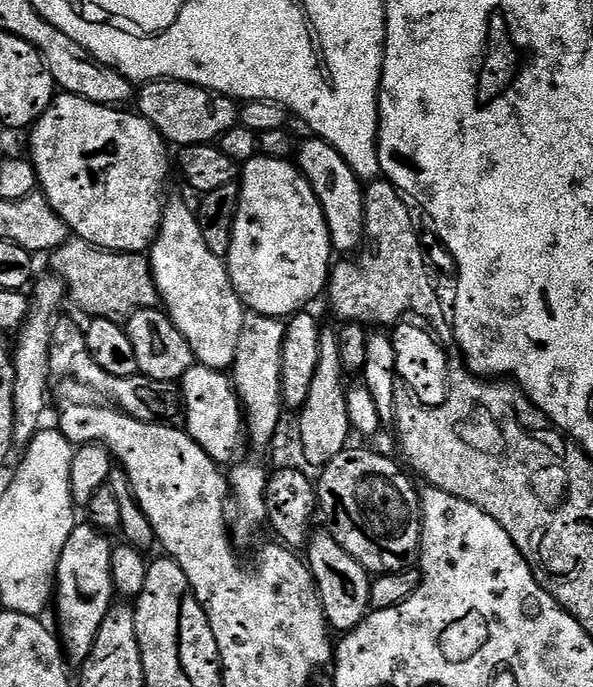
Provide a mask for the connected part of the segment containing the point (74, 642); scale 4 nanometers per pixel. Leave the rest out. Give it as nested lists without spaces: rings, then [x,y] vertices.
[[[77,523],[70,534],[66,546],[62,550],[62,558],[56,567],[56,583],[54,585],[54,608],[60,611],[60,628],[58,636],[62,641],[64,655],[76,666],[83,665],[84,659],[90,654],[94,646],[94,638],[98,638],[98,626],[102,626],[102,618],[106,618],[106,610],[114,603],[114,589],[110,574],[110,554],[114,547],[113,541],[99,528],[92,527],[91,523]]]

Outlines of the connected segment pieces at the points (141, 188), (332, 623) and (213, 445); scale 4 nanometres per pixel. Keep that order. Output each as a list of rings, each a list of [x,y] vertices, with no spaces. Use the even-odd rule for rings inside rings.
[[[69,92],[53,96],[50,107],[44,111],[42,118],[38,118],[30,129],[30,135],[32,135],[28,140],[29,146],[32,147],[30,159],[36,171],[39,191],[43,192],[44,197],[50,202],[50,206],[54,206],[54,210],[66,222],[69,233],[73,237],[111,252],[139,252],[144,254],[151,249],[152,242],[156,239],[156,231],[160,229],[160,223],[162,222],[162,214],[166,203],[164,187],[168,184],[168,151],[170,151],[170,148],[164,137],[161,136],[160,131],[149,120],[135,111],[132,111],[133,113],[124,111],[128,110],[121,110],[119,107],[99,104],[98,102],[90,102],[86,98],[78,98]]]
[[[313,531],[306,549],[306,563],[312,572],[316,592],[328,627],[333,633],[343,634],[354,630],[368,616],[370,611],[370,590],[373,577],[353,556],[346,554],[332,536],[331,531]],[[308,555],[308,556],[307,556]]]
[[[194,362],[178,383],[180,395],[184,398],[182,420],[188,435],[194,438],[194,442],[198,442],[198,446],[202,446],[202,450],[206,450],[206,454],[210,454],[217,465],[231,465],[237,459],[235,456],[243,450],[244,444],[246,448],[244,409],[240,406],[231,375],[219,368]]]

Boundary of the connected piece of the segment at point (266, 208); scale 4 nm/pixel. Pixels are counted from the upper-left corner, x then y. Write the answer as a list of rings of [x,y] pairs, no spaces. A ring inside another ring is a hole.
[[[255,156],[242,166],[238,183],[238,214],[226,257],[230,282],[248,312],[295,316],[328,287],[334,249],[322,206],[308,179],[288,160]]]

